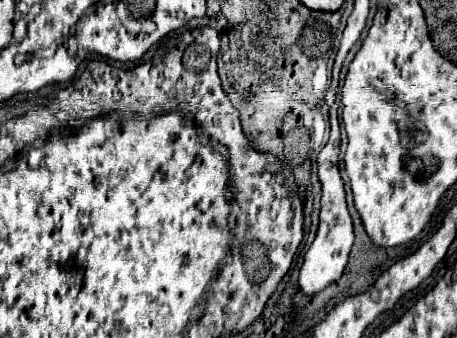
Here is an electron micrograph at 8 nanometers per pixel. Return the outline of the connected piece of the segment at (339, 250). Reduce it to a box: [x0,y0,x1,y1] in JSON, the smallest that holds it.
[300,126,354,294]

